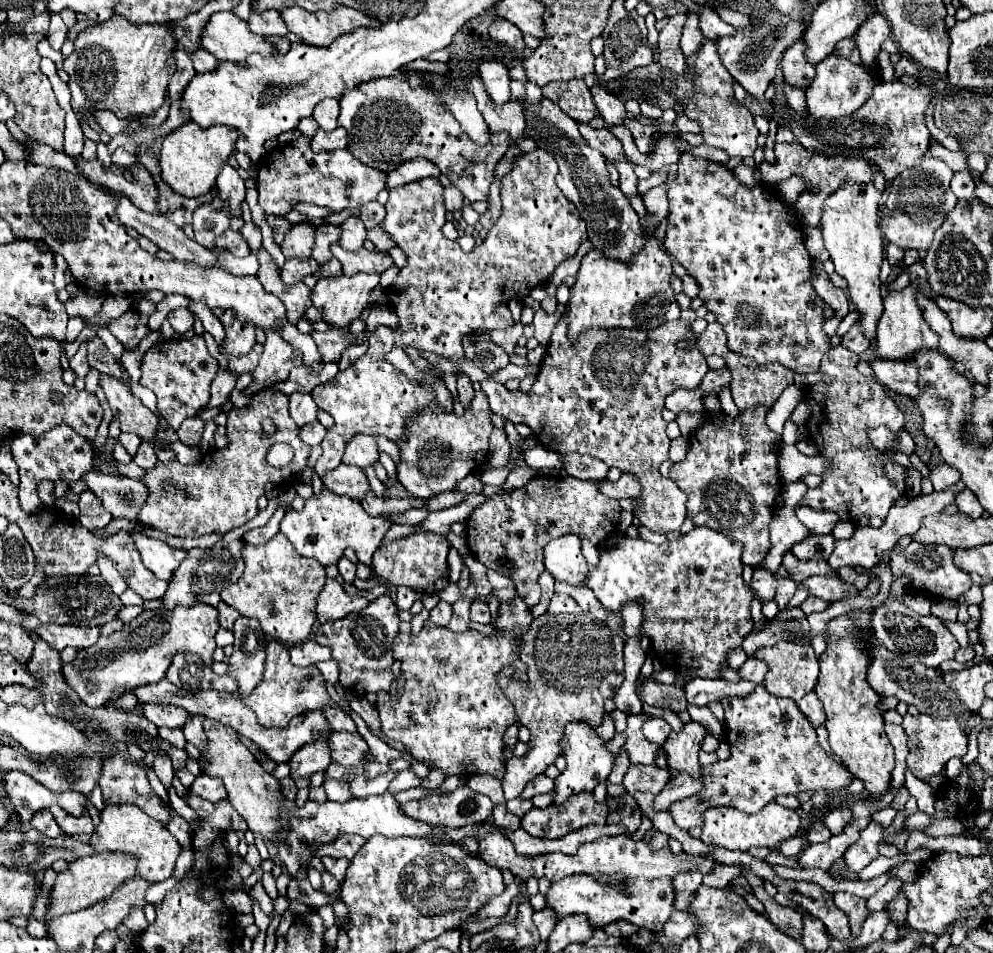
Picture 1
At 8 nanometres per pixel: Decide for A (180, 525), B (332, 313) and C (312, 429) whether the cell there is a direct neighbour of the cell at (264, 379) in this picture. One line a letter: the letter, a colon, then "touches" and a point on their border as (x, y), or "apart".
A: touches (260, 391)
B: apart
C: apart

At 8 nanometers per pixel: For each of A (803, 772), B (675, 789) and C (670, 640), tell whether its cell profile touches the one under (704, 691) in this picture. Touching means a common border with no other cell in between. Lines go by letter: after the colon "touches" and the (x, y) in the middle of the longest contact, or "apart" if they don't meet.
A: touches (738, 695)
B: apart
C: touches (704, 677)

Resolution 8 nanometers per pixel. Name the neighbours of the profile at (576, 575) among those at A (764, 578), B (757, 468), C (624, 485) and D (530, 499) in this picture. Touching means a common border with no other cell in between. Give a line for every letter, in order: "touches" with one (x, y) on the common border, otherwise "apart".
A: apart
B: apart
C: apart
D: touches (551, 540)

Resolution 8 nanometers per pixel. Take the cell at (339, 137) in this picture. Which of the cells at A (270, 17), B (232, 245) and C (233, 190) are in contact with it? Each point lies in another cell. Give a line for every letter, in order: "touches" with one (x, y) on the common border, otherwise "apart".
A: apart
B: apart
C: apart

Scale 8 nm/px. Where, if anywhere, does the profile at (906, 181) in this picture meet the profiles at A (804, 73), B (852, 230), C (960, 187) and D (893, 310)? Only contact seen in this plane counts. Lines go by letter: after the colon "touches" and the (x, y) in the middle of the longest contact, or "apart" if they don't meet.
A: apart
B: touches (880, 226)
C: touches (951, 189)
D: apart

